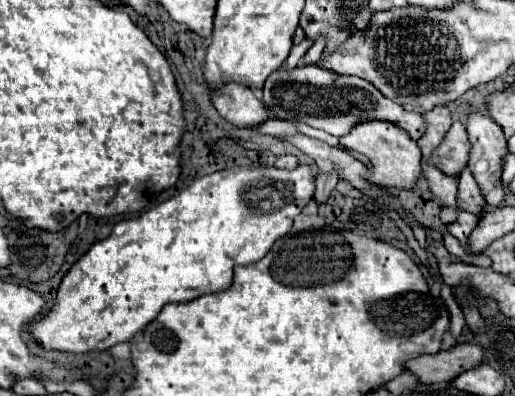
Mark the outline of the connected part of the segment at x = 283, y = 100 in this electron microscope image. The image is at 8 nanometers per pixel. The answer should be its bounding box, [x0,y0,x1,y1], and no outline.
[263,66,423,140]

